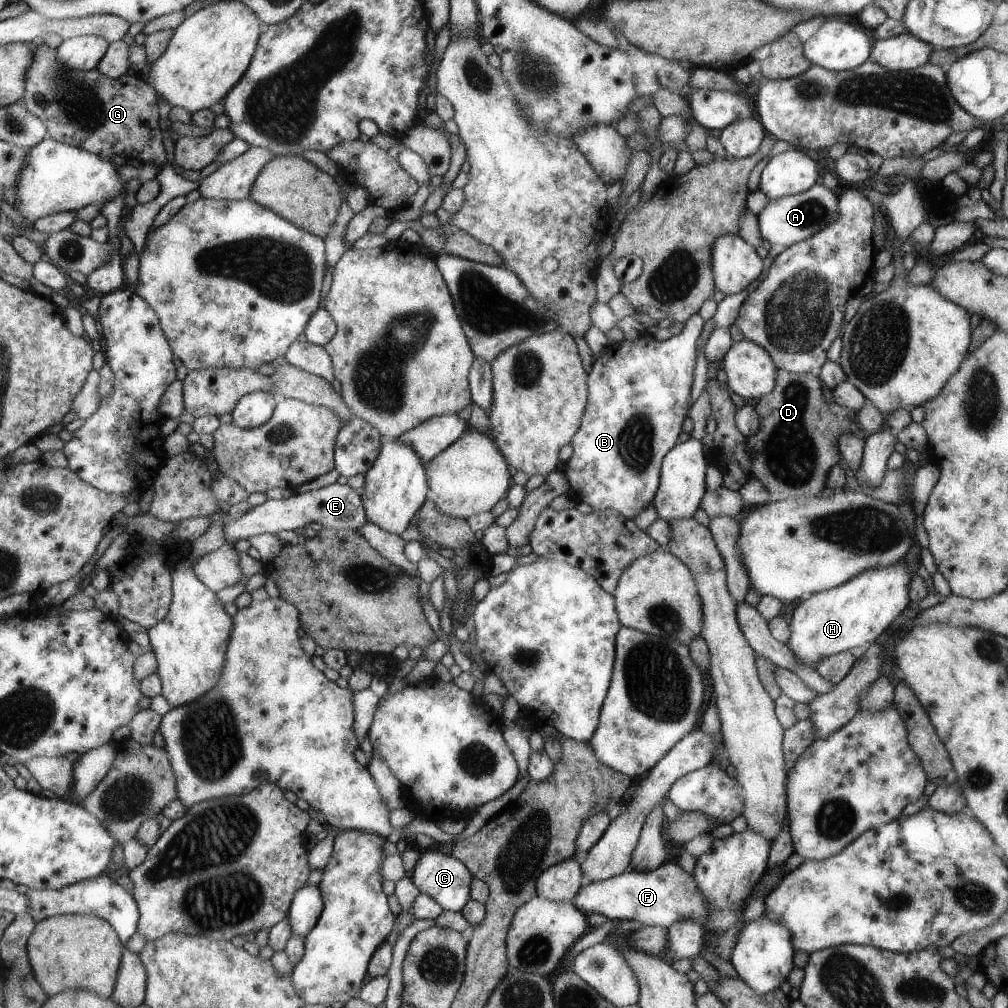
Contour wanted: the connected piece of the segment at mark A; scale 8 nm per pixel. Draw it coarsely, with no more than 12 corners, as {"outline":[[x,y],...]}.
{"outline":[[815,184],[769,201],[761,237],[789,247],[837,218],[838,197]]}

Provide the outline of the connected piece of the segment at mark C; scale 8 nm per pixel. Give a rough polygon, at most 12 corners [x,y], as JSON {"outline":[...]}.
{"outline":[[427,850],[411,883],[442,910],[470,901],[470,871],[450,855]]}

